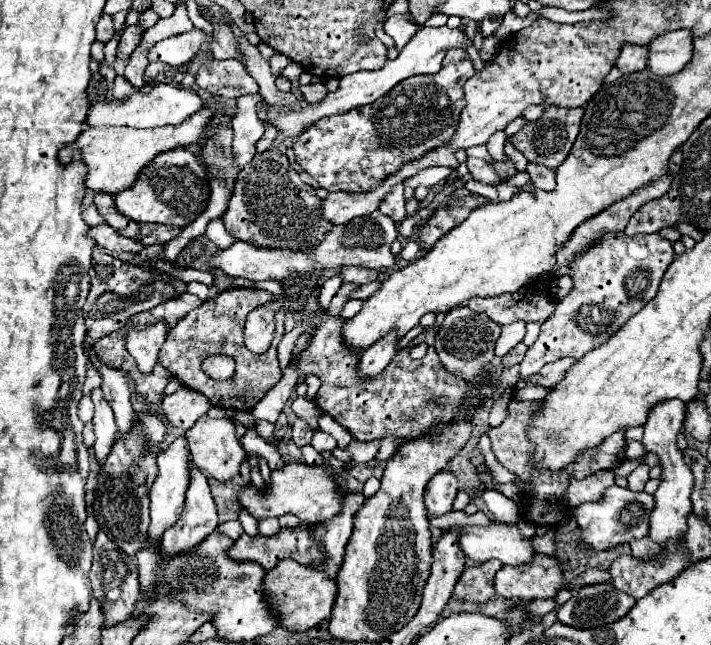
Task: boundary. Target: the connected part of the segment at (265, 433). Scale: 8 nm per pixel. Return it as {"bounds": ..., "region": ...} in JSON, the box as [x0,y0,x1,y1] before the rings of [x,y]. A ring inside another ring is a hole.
{"bounds":[255,421,275,441],"region":[[[255,421],[255,429],[257,429],[257,433],[265,441],[271,441],[273,439],[273,433],[275,433],[275,425],[273,423],[269,423],[269,421]]]}

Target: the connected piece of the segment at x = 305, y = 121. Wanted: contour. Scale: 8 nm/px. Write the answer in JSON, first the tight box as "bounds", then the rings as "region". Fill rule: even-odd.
{"bounds":[267,25,483,137],"region":[[[447,25],[443,27],[423,27],[421,31],[417,31],[411,41],[401,49],[399,57],[393,60],[387,60],[383,69],[377,71],[357,71],[353,75],[345,75],[341,79],[341,85],[335,93],[327,93],[327,97],[315,105],[303,107],[299,111],[277,111],[275,107],[267,107],[267,121],[275,127],[279,127],[283,131],[285,137],[295,137],[299,135],[303,129],[307,129],[309,125],[317,123],[321,117],[329,117],[329,115],[337,115],[337,113],[345,113],[353,107],[365,105],[365,103],[373,103],[379,97],[383,97],[389,89],[393,89],[399,81],[413,77],[413,75],[425,75],[425,73],[437,73],[441,69],[441,61],[445,57],[445,53],[453,47],[461,47],[469,53],[475,69],[483,69],[483,61],[479,57],[479,51],[473,47],[471,41],[465,39],[461,29],[449,29]]]}

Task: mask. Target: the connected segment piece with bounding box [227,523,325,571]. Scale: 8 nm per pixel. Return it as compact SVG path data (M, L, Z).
M301 523L299 527L285 527L281 529L277 535L271 535L271 537L265 537L265 535L247 535L243 533L235 543L233 547L229 547L227 555L239 563L259 563L265 571L273 569L281 559L285 557L291 557L303 565L311 565L311 563L321 563L321 559L325 559L325 551L321 551L321 543L313 543L313 525L307 525L307 523Z

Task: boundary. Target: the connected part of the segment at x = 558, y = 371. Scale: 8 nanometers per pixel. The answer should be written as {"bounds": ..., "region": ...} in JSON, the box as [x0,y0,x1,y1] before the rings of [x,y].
{"bounds":[527,357,577,387],"region":[[[563,357],[559,361],[553,361],[549,365],[545,365],[537,375],[529,377],[527,381],[533,381],[533,383],[539,383],[543,387],[555,387],[557,383],[561,383],[561,379],[565,377],[565,371],[569,371],[569,367],[573,367],[573,363],[577,363],[577,359],[569,359],[569,357]]]}

